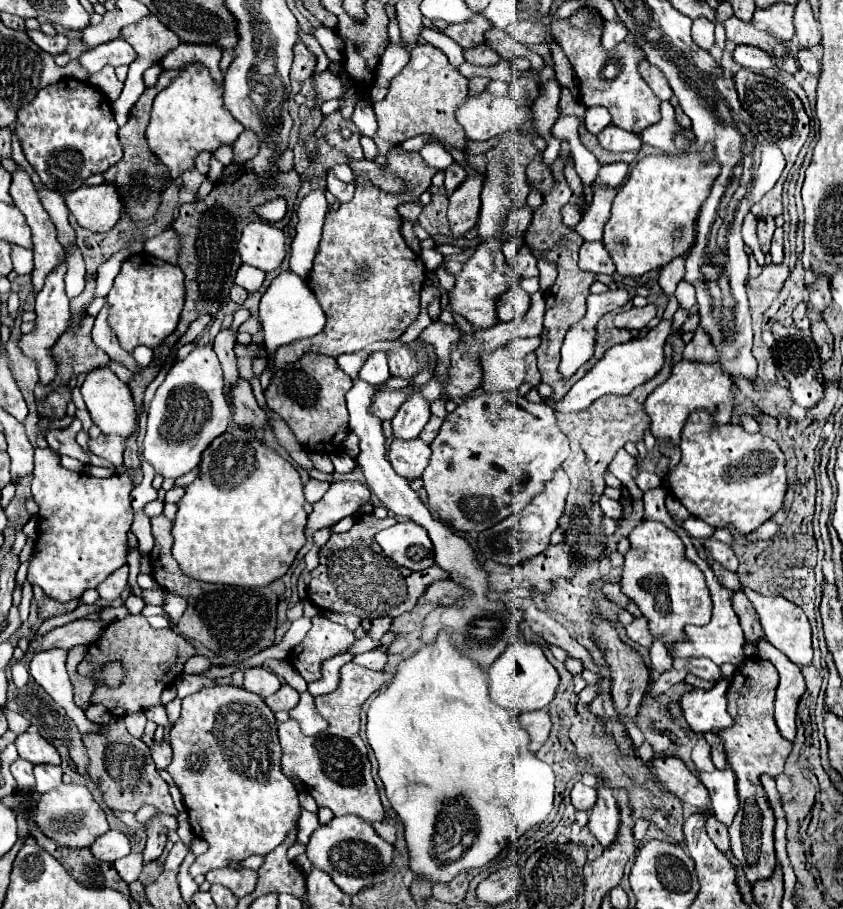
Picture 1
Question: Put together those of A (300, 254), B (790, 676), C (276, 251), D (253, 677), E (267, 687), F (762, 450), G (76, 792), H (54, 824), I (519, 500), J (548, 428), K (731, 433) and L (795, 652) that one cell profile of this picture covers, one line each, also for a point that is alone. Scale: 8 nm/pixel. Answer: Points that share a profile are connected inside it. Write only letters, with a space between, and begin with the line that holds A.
A
B
C
D E
F K
G H
I J
L

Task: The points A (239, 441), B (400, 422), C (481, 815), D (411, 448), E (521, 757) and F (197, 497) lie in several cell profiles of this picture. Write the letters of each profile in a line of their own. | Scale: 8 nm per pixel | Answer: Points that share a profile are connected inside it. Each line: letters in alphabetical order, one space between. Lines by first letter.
A F
B
C E
D

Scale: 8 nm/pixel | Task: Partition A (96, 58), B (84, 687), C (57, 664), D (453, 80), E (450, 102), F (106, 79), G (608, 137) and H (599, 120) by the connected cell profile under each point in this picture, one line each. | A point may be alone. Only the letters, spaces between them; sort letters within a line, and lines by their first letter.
A
B
C
D E
F
G
H

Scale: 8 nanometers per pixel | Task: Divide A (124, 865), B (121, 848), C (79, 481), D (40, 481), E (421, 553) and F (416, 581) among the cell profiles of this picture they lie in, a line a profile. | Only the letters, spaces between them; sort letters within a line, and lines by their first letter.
A
B
C D
E
F

